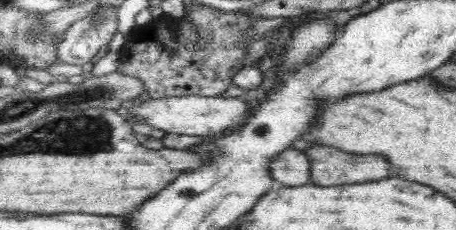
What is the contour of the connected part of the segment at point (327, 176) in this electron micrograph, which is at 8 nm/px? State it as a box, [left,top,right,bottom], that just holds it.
[304,144,386,187]

